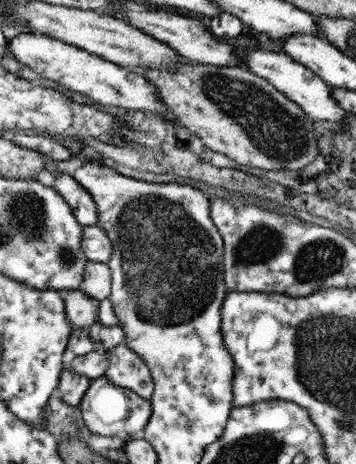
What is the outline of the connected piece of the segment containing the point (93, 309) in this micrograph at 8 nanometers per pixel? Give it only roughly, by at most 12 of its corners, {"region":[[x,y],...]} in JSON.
{"region":[[82,288],[65,296],[76,328],[99,322],[99,301]]}

